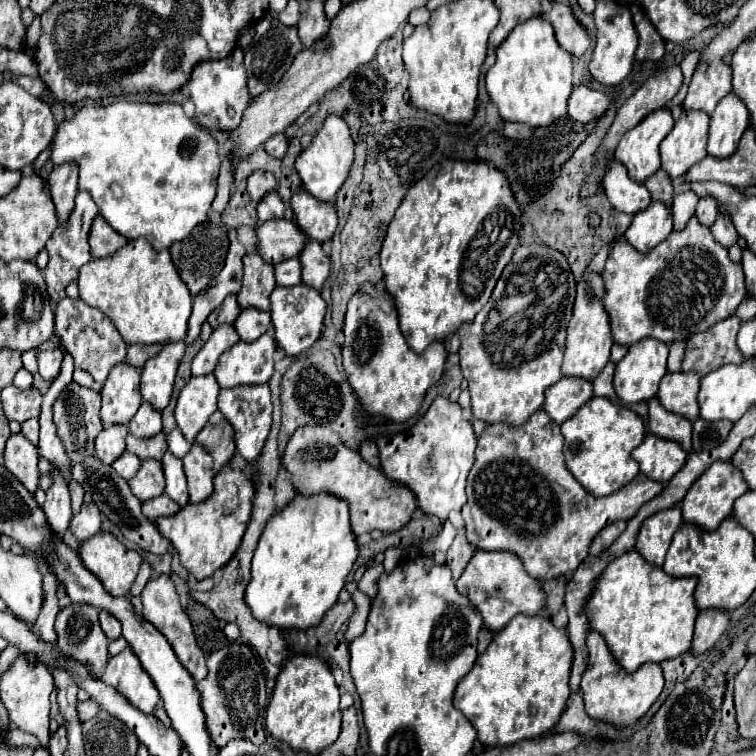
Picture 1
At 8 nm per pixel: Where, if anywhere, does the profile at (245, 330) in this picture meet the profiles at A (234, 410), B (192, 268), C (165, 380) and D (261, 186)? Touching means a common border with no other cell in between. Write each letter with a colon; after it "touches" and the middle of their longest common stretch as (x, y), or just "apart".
A: apart
B: apart
C: apart
D: apart

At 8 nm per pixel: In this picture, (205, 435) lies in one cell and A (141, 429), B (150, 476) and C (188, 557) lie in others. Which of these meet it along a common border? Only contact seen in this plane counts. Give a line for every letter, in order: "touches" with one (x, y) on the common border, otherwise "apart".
A: apart
B: apart
C: touches (222, 467)

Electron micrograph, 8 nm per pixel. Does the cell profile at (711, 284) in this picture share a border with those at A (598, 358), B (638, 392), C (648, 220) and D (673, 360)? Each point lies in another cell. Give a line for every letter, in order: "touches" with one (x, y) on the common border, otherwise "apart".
A: touches (605, 309)
B: touches (650, 337)
C: touches (647, 251)
D: touches (678, 340)

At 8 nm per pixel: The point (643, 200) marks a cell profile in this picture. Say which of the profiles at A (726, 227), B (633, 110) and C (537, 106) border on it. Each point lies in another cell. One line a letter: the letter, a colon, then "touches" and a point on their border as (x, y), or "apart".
A: apart
B: touches (605, 173)
C: apart

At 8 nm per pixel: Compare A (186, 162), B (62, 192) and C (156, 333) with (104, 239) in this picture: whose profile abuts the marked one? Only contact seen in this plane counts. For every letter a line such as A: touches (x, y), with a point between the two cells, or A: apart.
A: touches (113, 227)
B: apart
C: touches (111, 254)

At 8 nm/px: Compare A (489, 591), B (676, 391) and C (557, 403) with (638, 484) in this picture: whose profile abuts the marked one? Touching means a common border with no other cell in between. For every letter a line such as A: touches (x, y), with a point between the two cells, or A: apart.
A: touches (513, 554)
B: apart
C: touches (550, 416)

